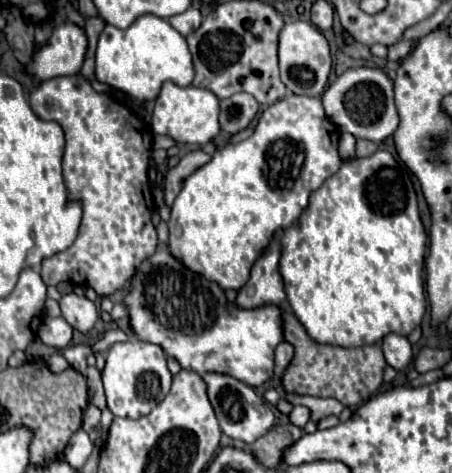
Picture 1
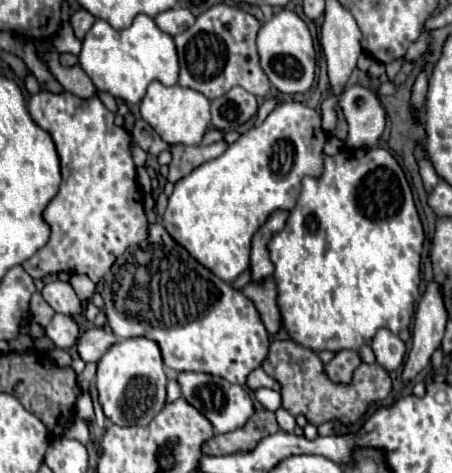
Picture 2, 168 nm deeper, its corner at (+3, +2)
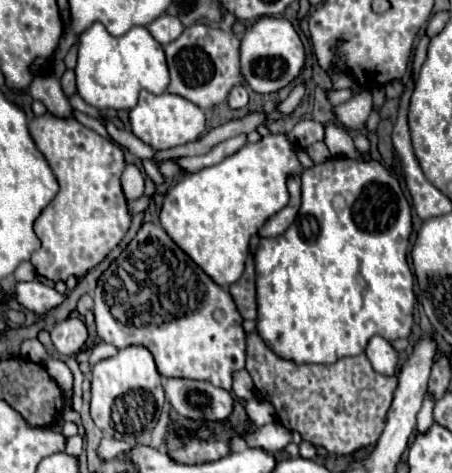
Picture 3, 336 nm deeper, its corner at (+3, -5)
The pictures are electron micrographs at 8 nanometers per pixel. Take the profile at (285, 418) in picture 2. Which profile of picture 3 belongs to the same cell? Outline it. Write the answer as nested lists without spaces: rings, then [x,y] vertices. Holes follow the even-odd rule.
[[[271,422],[261,428],[255,428],[253,432],[245,432],[243,440],[251,448],[261,448],[269,454],[277,454],[291,442],[291,432],[279,422]]]

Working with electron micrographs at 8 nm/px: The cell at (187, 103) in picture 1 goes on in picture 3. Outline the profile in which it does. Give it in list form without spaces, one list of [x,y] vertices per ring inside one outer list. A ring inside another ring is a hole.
[[[141,92],[139,94],[139,104],[129,112],[129,122],[131,122],[131,132],[145,144],[149,144],[153,150],[167,150],[175,148],[187,142],[197,140],[203,130],[205,130],[205,114],[199,106],[193,102],[185,100],[183,96],[163,92],[159,96],[151,92]]]

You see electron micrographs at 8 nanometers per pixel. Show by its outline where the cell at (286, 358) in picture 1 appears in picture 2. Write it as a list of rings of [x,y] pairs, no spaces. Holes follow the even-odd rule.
[[[279,339],[271,341],[269,357],[265,359],[263,369],[281,383],[283,407],[289,413],[293,413],[295,417],[299,413],[303,413],[307,417],[307,421],[313,425],[321,425],[321,423],[331,421],[331,419],[341,419],[345,423],[357,421],[373,401],[385,399],[391,391],[391,379],[385,373],[385,369],[377,363],[375,365],[361,363],[361,367],[353,375],[351,385],[331,383],[327,379],[327,375],[323,373],[323,363],[315,355],[315,351],[301,347],[295,341],[279,341]]]

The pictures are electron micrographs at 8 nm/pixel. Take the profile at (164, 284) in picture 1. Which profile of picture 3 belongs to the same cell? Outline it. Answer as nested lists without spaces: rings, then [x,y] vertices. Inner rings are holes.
[[[145,222],[127,248],[101,274],[93,292],[93,314],[97,334],[103,342],[115,348],[131,344],[145,346],[165,378],[205,380],[213,386],[231,390],[231,372],[245,368],[245,332],[241,328],[241,314],[233,304],[229,292],[217,286],[169,236],[159,224]]]

